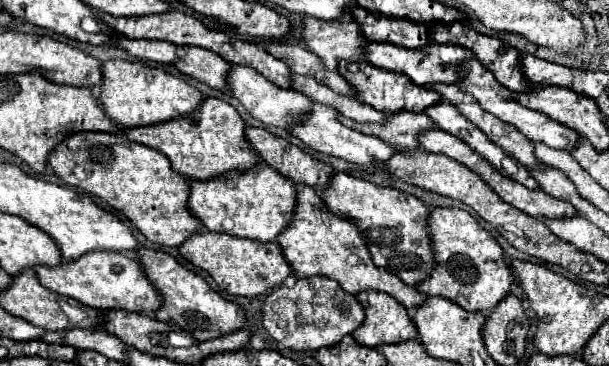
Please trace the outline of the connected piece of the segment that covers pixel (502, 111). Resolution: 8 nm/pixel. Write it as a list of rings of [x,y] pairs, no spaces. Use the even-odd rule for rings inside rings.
[[[478,59],[466,61],[466,65],[462,65],[462,71],[464,71],[464,77],[462,77],[460,83],[456,81],[456,85],[462,87],[464,93],[470,93],[484,111],[500,117],[500,121],[504,121],[504,123],[514,125],[514,127],[520,129],[520,133],[524,133],[530,141],[546,143],[548,147],[554,147],[554,149],[568,149],[568,147],[576,145],[576,143],[582,139],[574,129],[568,129],[566,125],[562,125],[562,123],[550,119],[550,117],[546,117],[544,113],[530,111],[530,109],[522,107],[520,103],[516,103],[512,91],[506,89],[504,85],[498,85],[496,77],[494,77],[490,71],[486,71],[486,67],[482,67],[482,63],[480,63]]]

